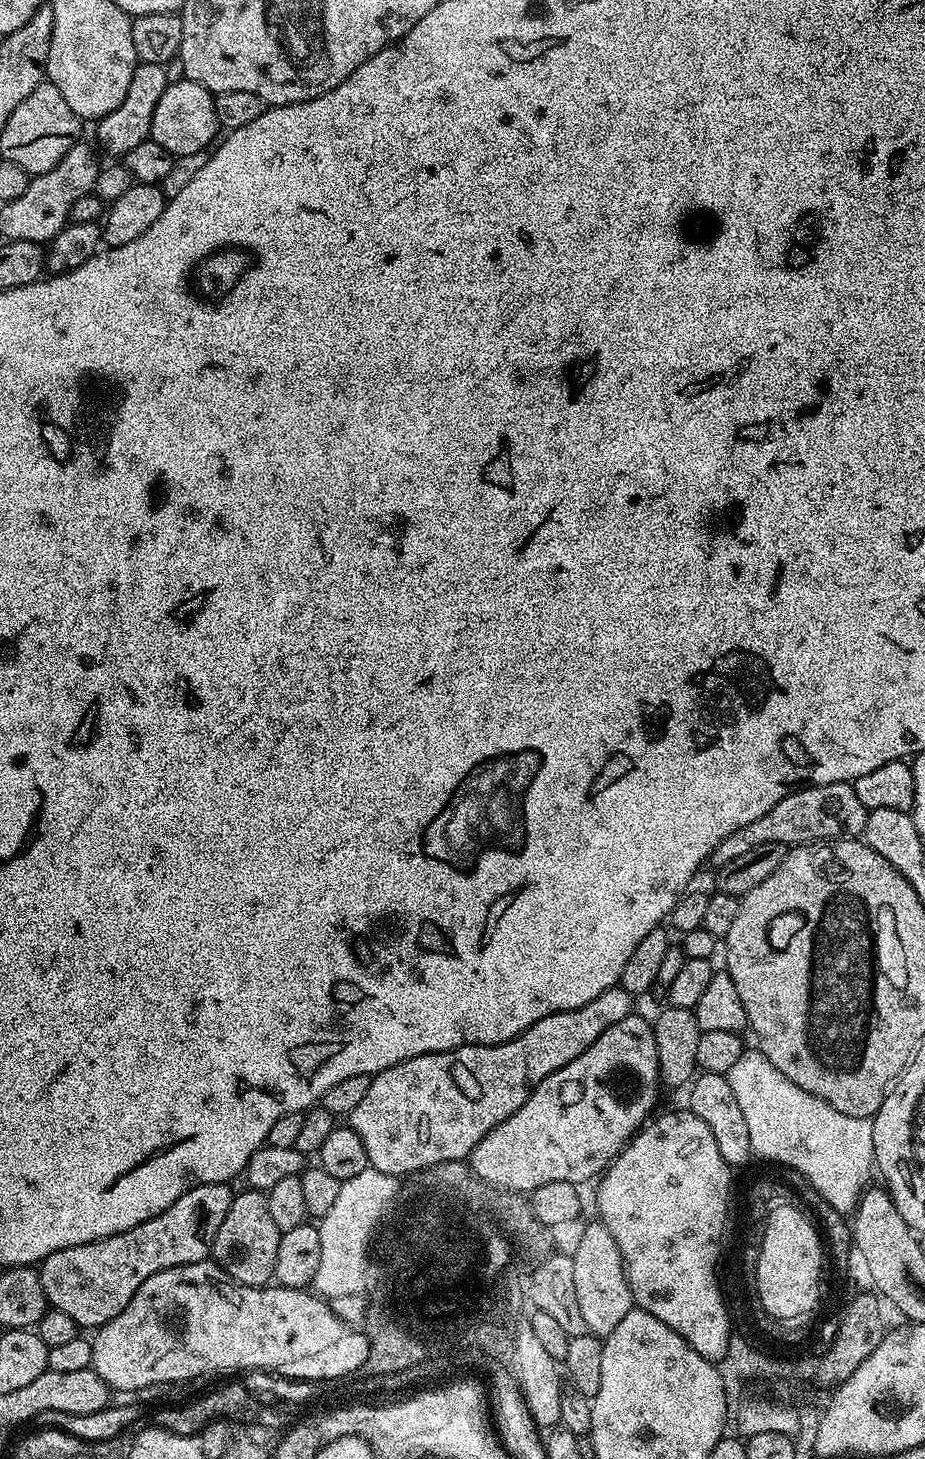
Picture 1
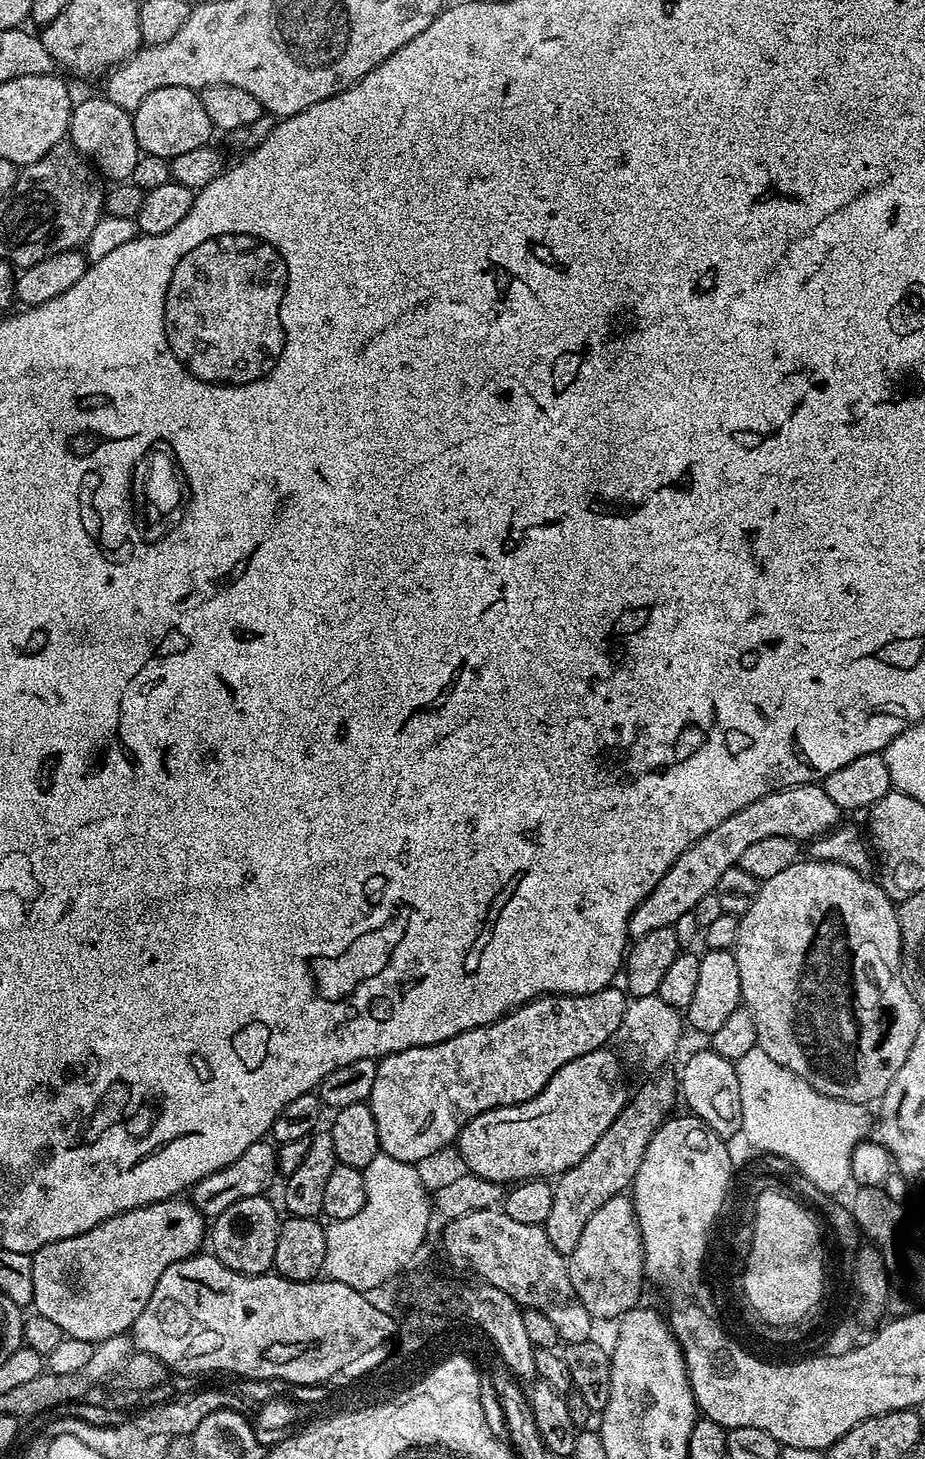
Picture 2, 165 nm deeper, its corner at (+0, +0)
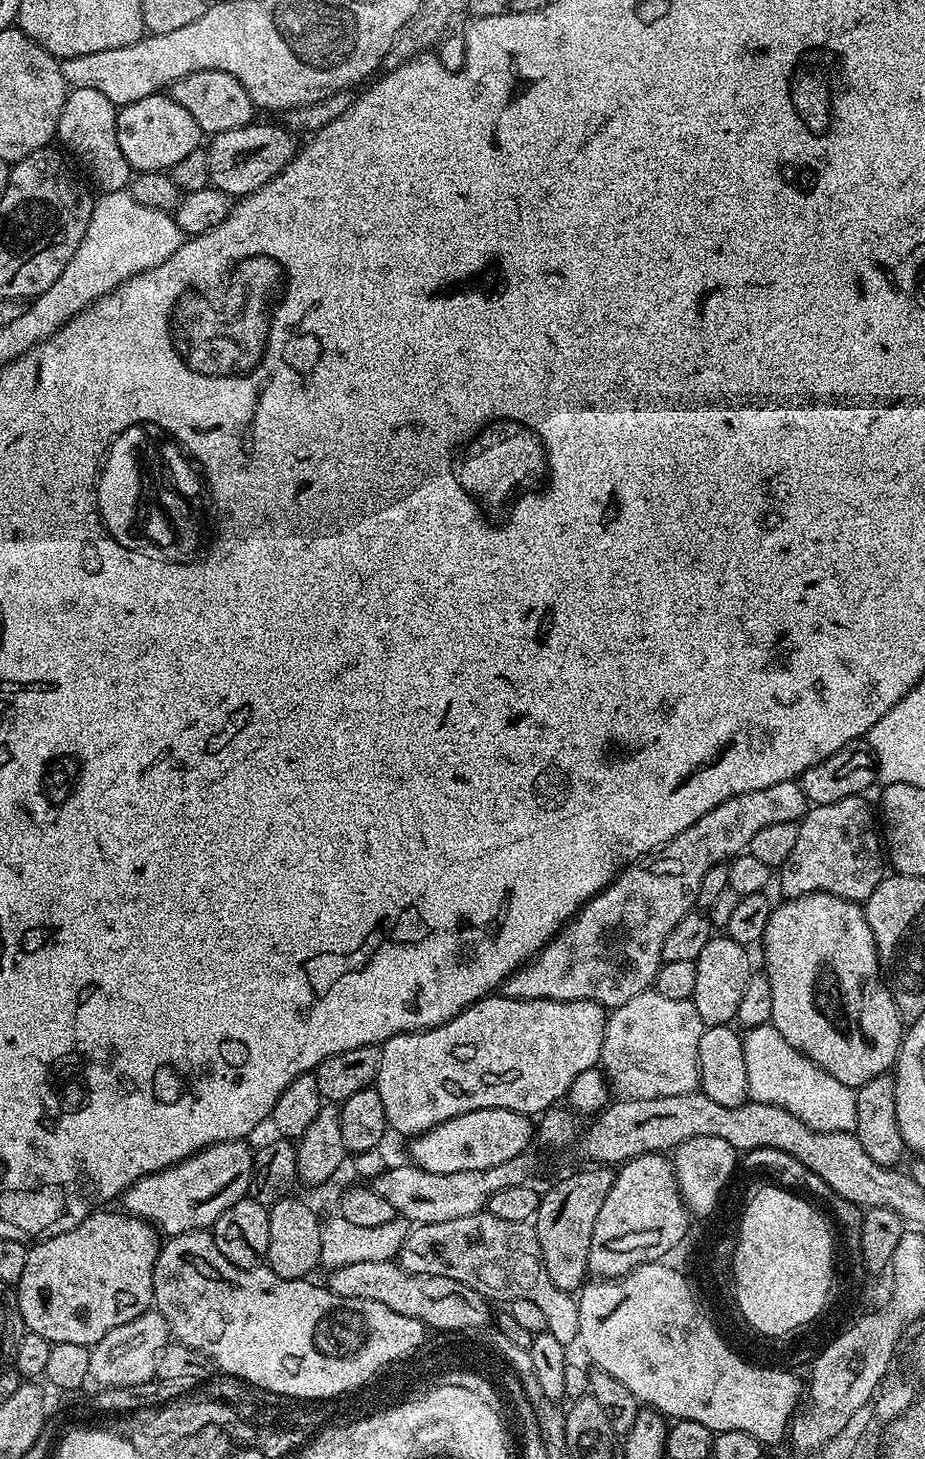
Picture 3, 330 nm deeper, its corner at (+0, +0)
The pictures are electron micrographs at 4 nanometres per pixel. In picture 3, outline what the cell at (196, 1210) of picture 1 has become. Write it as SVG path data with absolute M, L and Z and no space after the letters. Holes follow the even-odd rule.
M108 1210L94 1211L78 1222L78 1226L57 1236L35 1241L29 1247L22 1278L14 1285L18 1310L25 1329L42 1334L42 1338L51 1344L78 1342L93 1346L102 1335L153 1307L152 1275L162 1243L157 1229L148 1221L130 1216L123 1210L104 1211Z

